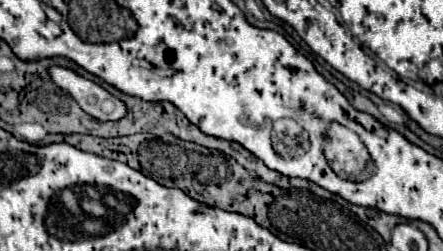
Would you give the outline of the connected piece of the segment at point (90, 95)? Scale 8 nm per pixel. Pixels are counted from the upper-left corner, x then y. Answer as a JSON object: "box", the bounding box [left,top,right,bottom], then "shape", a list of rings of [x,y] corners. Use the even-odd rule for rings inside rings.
{"box":[49,65,127,121],"shape":[[[53,65],[49,67],[49,77],[57,87],[67,91],[85,113],[99,121],[117,121],[123,117],[123,113],[127,113],[123,101],[119,101],[95,81],[81,77],[73,69]]]}

